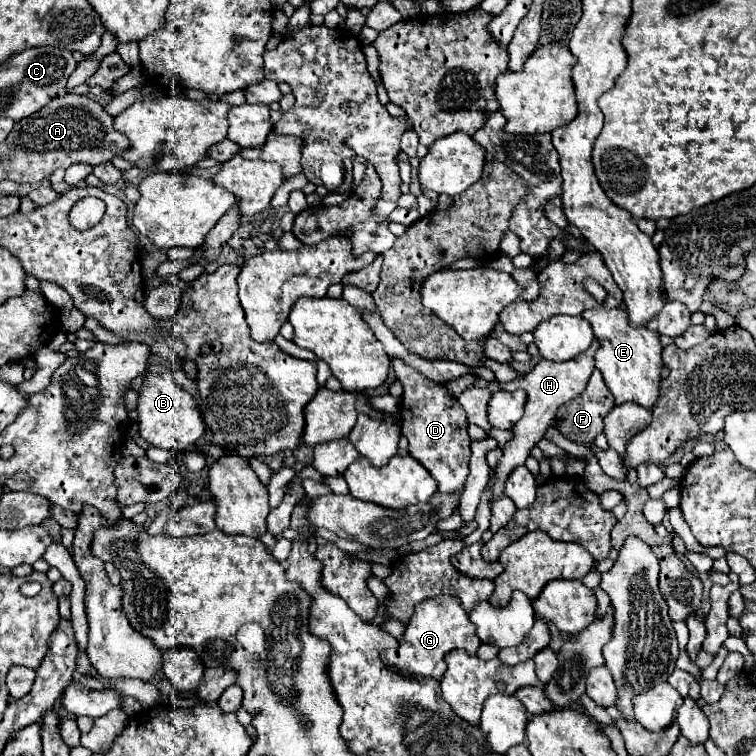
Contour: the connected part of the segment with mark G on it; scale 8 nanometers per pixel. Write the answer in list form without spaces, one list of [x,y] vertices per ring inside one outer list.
[[[441,595],[437,599],[427,599],[417,607],[413,613],[413,619],[409,627],[405,629],[403,639],[399,641],[397,649],[389,649],[381,653],[381,659],[387,667],[407,675],[423,675],[441,681],[443,673],[447,669],[445,655],[451,649],[465,649],[469,655],[477,655],[477,649],[481,645],[481,639],[477,639],[477,633],[473,631],[473,623],[469,621],[467,611],[461,607],[461,601],[451,595]]]

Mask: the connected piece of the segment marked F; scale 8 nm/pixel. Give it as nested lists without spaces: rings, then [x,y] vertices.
[[[595,369],[585,391],[557,409],[559,431],[575,443],[591,445],[603,433],[603,417],[613,409],[615,401],[601,373]]]

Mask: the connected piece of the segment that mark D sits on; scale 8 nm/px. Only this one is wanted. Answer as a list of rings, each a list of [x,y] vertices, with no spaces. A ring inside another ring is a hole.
[[[393,359],[393,369],[397,379],[403,385],[401,399],[401,435],[409,441],[409,455],[417,459],[437,481],[441,493],[457,493],[465,485],[471,439],[467,435],[467,415],[461,409],[459,401],[447,393],[445,385],[433,383],[423,377],[419,371],[405,365],[401,359]]]

